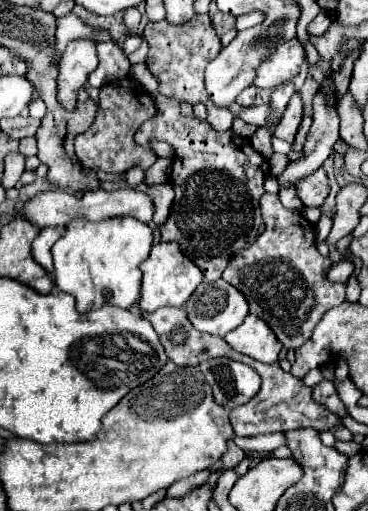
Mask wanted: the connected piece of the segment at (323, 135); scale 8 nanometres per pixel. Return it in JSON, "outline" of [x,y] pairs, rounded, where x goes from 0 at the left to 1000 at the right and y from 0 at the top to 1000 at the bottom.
{"outline":[[[861,182],[856,194],[851,245],[834,260],[823,299],[813,311],[791,315],[780,331],[753,346],[764,366],[802,366],[818,350],[845,342],[856,331],[878,323],[878,315],[899,303],[910,276],[921,272],[921,225],[916,209],[894,205],[878,182]]]}

